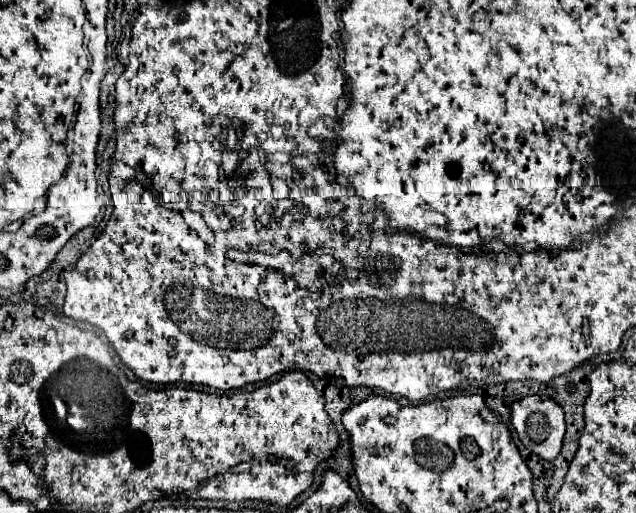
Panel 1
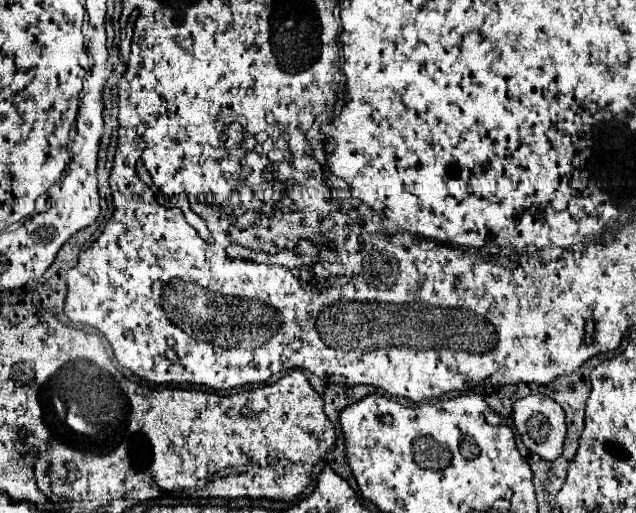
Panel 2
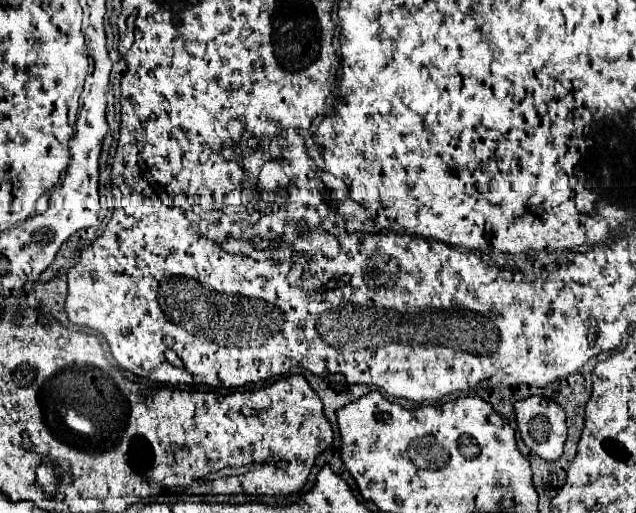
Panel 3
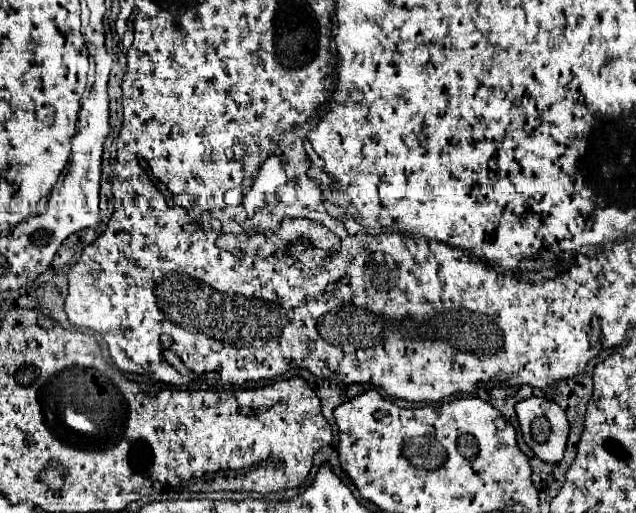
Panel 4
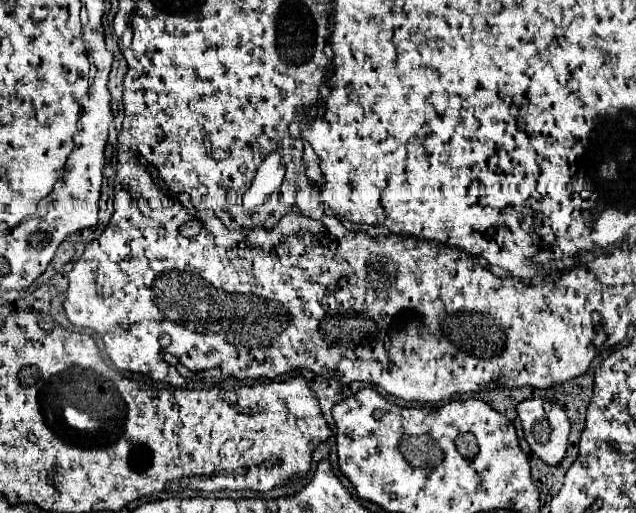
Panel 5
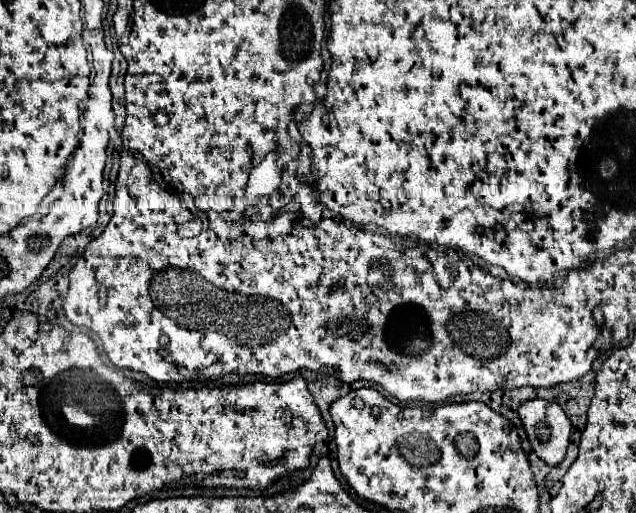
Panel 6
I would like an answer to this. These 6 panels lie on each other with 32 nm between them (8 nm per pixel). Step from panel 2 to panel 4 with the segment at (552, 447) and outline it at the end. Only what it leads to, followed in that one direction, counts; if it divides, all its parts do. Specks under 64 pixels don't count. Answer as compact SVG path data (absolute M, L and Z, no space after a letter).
M532 396L516 404L516 416L532 452L548 464L560 462L570 428L566 412L552 400Z

